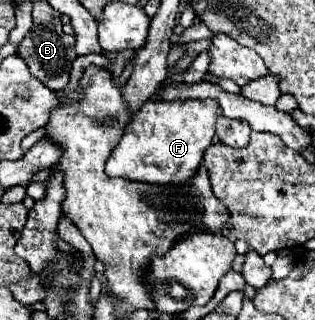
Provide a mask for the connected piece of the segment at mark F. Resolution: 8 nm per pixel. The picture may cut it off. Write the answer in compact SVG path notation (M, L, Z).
M146 101L126 127L124 137L106 163L108 177L124 177L150 185L182 185L190 181L200 165L204 151L212 145L218 103L206 101Z

